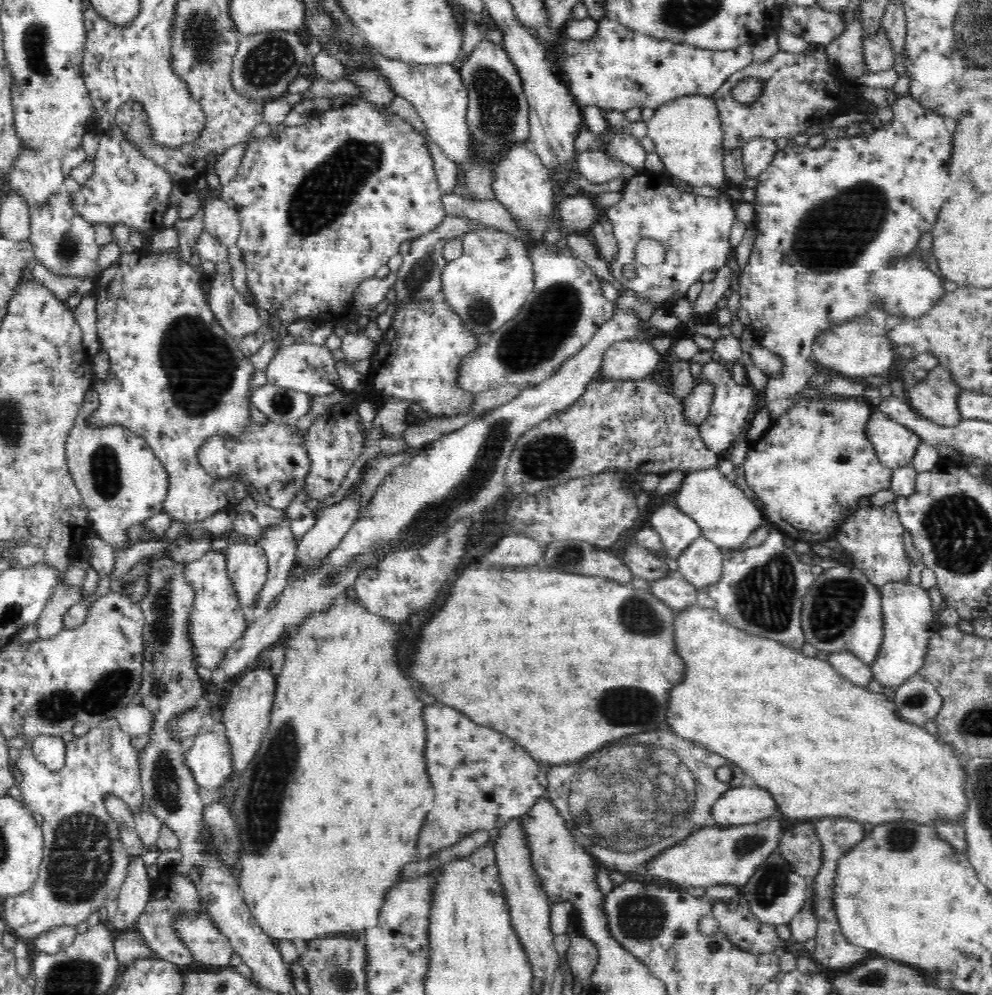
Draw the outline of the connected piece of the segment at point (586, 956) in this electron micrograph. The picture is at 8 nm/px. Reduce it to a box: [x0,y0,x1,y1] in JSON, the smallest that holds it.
[564,934,599,979]

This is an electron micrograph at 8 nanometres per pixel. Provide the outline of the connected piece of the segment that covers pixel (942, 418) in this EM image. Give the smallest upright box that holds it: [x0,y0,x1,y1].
[907,363,963,426]

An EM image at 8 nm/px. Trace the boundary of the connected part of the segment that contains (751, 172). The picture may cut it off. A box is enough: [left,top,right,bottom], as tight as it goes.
[740,137,775,179]

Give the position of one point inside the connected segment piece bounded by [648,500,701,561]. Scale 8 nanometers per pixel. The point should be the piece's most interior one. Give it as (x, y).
(676, 529)

